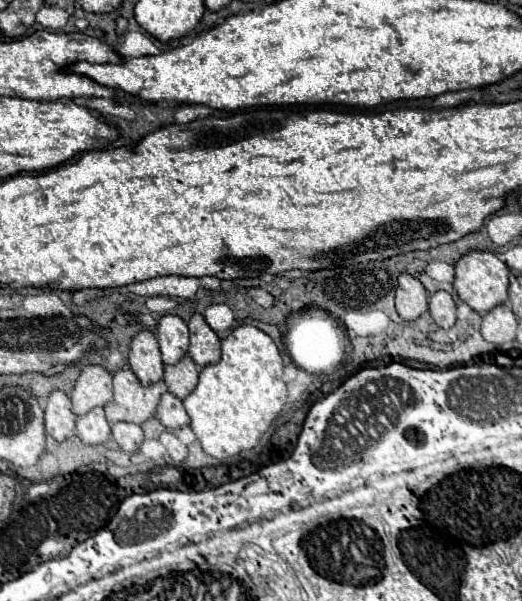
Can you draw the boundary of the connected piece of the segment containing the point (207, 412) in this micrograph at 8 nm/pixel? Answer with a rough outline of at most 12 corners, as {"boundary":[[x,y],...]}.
{"boundary":[[240,325],[184,399],[216,459],[254,449],[286,405],[270,335]]}

